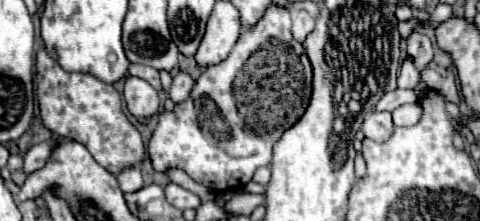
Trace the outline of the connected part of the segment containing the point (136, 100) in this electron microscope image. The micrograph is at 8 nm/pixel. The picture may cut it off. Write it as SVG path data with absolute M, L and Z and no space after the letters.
M134 76L126 78L124 100L126 100L128 110L136 118L150 118L160 108L158 92L150 84L146 84L146 80L140 80L140 78L134 78Z

